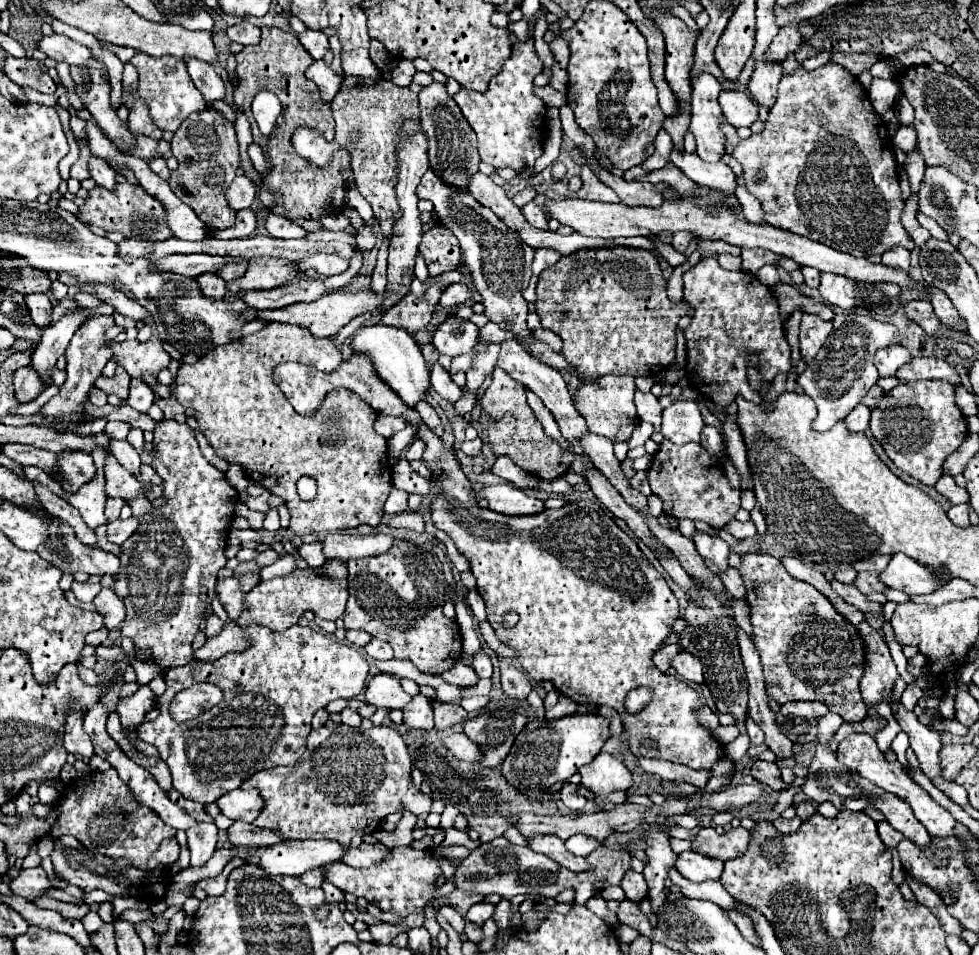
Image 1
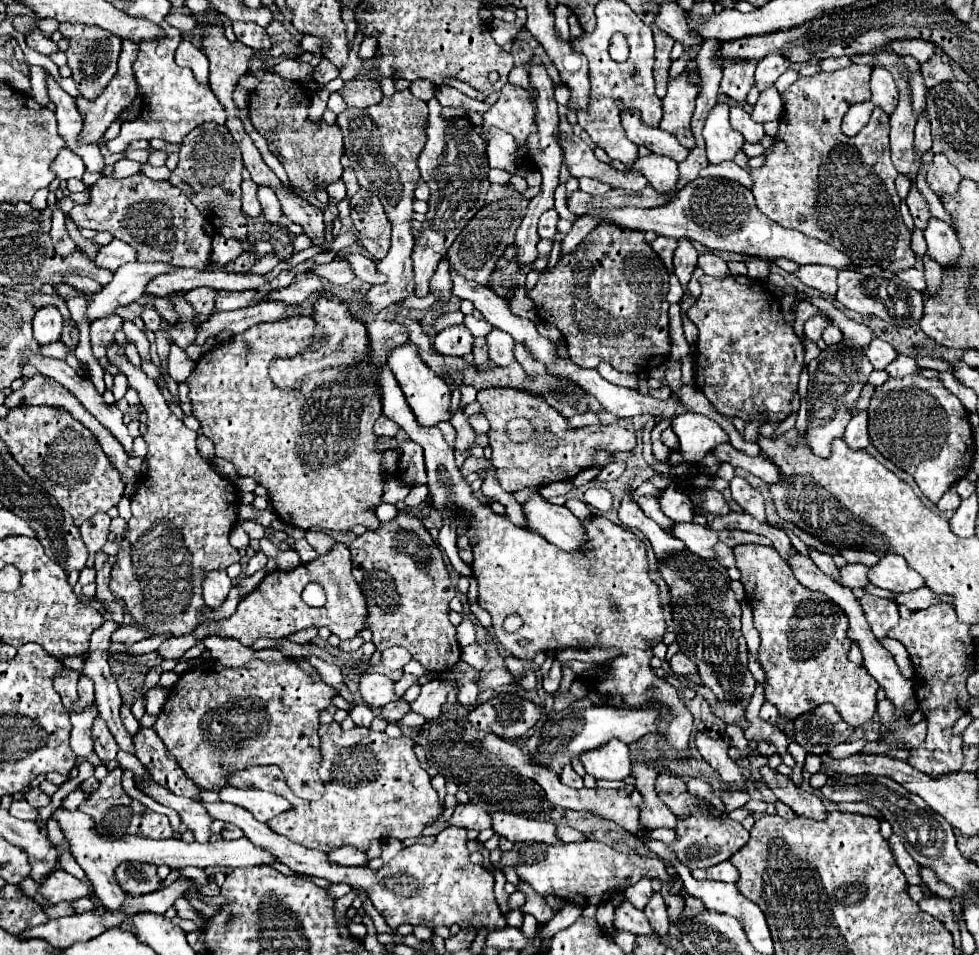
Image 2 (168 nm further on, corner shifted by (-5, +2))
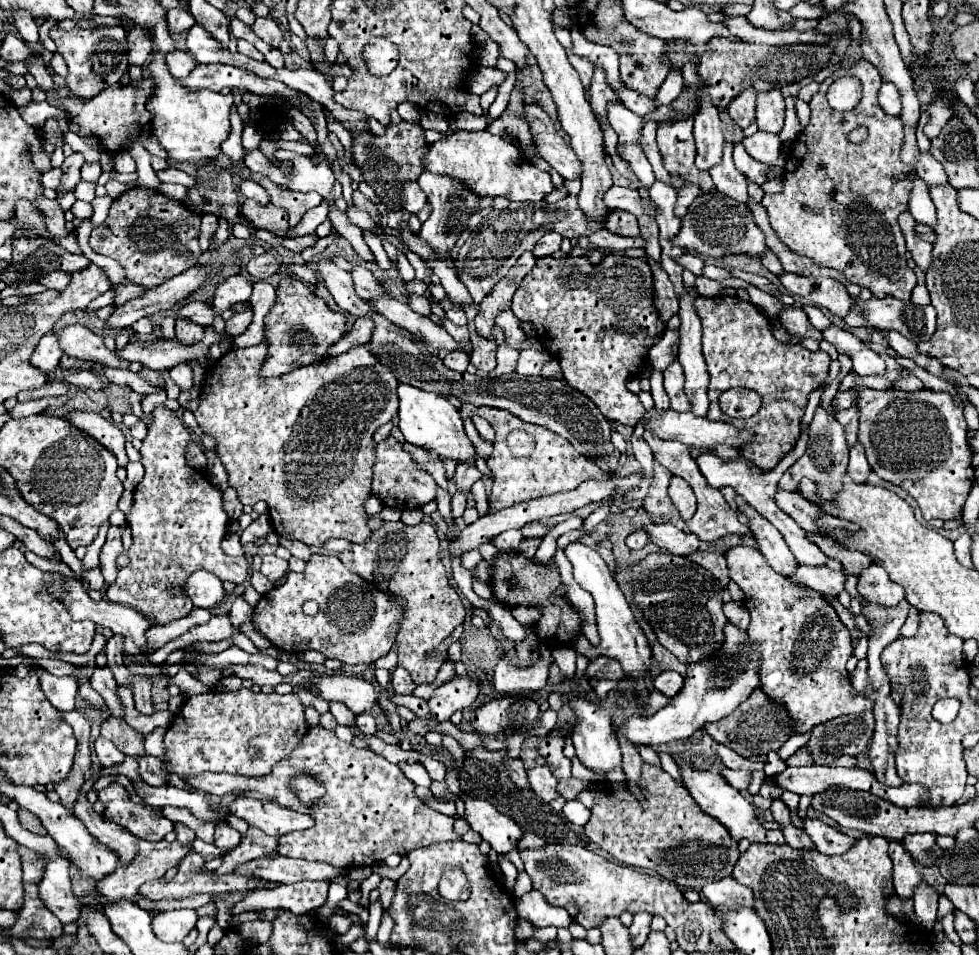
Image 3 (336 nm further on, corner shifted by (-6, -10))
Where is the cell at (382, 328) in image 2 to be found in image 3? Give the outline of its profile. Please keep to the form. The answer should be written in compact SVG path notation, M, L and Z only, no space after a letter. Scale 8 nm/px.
M266 342L258 344L258 346L250 346L250 348L232 348L226 356L222 356L218 362L214 362L206 372L206 382L200 394L200 408L194 412L198 426L212 438L216 438L218 442L218 456L222 460L222 466L228 472L228 484L230 488L236 490L238 500L244 506L254 506L258 500L264 500L268 504L268 516L272 520L272 526L276 530L276 534L286 536L290 540L300 540L308 546L322 546L328 538L344 538L348 542L354 544L362 544L368 540L370 536L370 528L368 528L368 514L364 512L364 500L370 498L370 484L372 484L372 466L374 466L374 432L380 424L386 424L392 420L392 416L396 416L398 412L398 380L394 378L394 374L390 372L388 366L380 364L374 354L368 350L368 346L358 346L356 350L350 350L348 354L342 354L338 358L330 358L324 360L320 364L310 364L306 368L294 370L290 374L286 374L284 378L260 378L258 372L264 364L268 346Z

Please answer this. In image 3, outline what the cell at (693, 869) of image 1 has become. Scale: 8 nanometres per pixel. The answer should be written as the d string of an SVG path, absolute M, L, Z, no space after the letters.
M724 878L702 888L702 896L712 906L726 906L734 910L734 906L744 906L754 910L754 896L752 890L738 884L734 878Z

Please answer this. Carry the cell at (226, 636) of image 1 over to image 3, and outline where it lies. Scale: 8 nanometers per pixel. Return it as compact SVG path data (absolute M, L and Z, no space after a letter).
M392 649L386 656L378 659L374 664L376 668L382 668L390 671L396 667L397 658L397 651Z

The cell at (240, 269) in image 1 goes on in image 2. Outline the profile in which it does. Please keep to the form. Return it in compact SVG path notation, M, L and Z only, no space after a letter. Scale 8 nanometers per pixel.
M137 172L121 180L101 176L89 190L91 190L91 202L75 206L69 212L71 220L79 228L111 232L115 238L131 244L137 250L141 262L163 260L179 268L185 268L185 266L197 268L197 270L221 268L225 272L247 274L261 256L273 250L269 242L255 242L253 250L239 254L233 262L227 262L225 266L213 266L209 258L211 238L203 230L205 218L187 198L187 194L183 194L181 188L175 188L171 182L153 182L145 174Z

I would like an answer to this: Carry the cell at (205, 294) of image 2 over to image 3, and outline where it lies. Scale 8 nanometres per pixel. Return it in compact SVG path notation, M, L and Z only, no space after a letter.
M176 320L176 340L182 344L192 346L194 342L200 342L204 334L204 328L190 322L190 320Z

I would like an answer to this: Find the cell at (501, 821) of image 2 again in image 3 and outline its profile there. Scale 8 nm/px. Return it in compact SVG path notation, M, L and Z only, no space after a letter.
M464 796L464 820L476 830L498 854L512 852L522 838L522 830L508 816L500 814L488 800L476 796Z

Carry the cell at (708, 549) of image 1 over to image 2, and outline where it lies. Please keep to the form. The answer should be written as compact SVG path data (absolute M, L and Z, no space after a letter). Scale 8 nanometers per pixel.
M673 524L671 534L679 540L685 542L685 546L689 550L693 550L693 554L699 554L705 560L715 560L715 544L719 542L719 534L707 526L699 526L699 524Z

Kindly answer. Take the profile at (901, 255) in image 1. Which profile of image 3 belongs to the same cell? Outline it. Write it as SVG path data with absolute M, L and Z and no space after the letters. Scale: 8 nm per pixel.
M918 284L918 286L912 290L912 302L914 302L914 304L920 304L920 306L930 304L930 294L928 294L926 286L920 286L920 284Z

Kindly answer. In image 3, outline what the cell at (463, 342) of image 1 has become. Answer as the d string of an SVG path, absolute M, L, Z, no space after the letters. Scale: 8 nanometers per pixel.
M450 352L450 354L444 358L444 366L450 368L450 370L454 370L454 372L460 372L460 374L466 372L468 364L470 364L470 356L464 354L464 352Z

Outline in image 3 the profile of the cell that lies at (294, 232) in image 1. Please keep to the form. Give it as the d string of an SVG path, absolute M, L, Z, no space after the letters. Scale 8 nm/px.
M242 180L242 182L238 184L238 190L240 190L246 198L254 198L258 204L268 204L268 202L270 202L268 192L266 192L260 184L256 184L256 182L252 182L252 180Z

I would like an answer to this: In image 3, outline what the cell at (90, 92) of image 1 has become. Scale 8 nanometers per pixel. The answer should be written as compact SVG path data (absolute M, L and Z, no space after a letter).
M54 26L50 30L50 38L56 42L56 48L68 66L66 86L78 98L94 98L106 86L118 84L122 74L128 72L128 44L126 30L122 26L74 26L70 30Z

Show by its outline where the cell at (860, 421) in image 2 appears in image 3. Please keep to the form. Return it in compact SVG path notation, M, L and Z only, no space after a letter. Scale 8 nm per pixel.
M860 442L850 450L850 464L848 464L848 476L858 482L858 484L864 484L868 480L868 474L870 474L870 466L868 466L868 460L864 456L864 448L860 446Z

